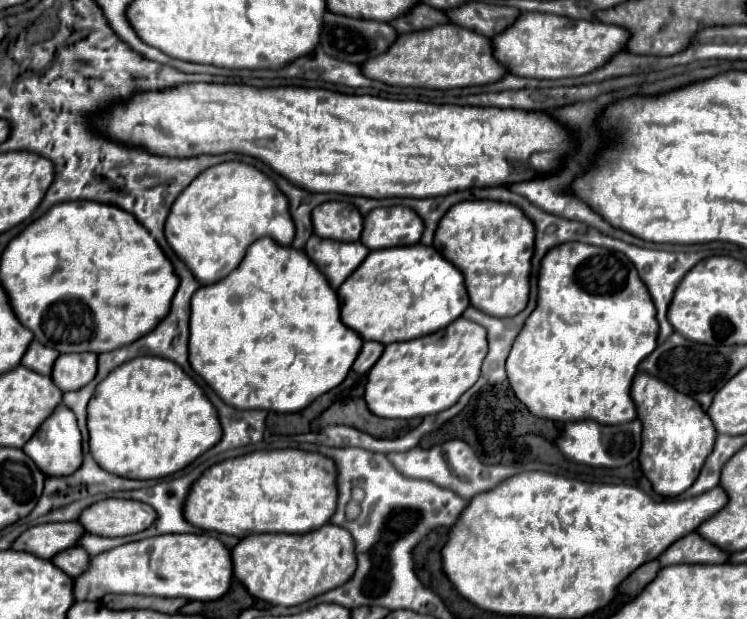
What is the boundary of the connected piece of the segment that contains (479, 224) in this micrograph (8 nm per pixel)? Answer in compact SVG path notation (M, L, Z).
M461 201L453 205L441 219L435 231L435 249L463 271L471 305L493 317L513 317L527 307L529 301L529 275L533 257L533 221L513 203L503 201Z

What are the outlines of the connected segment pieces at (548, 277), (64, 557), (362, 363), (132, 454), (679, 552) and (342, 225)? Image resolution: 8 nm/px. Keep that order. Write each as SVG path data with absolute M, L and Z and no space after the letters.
M563 243L553 247L545 259L541 261L541 273L539 273L539 301L535 311L529 315L529 319L525 321L525 327L521 329L521 333L517 335L513 349L509 353L507 359L507 377L509 383L517 395L517 399L537 417L543 419L551 419L551 421L581 421L581 419L593 419L597 423L629 423L637 417L635 411L635 403L631 399L631 383L633 377L637 373L639 363L653 353L653 349L657 347L657 319L655 319L655 307L653 307L653 299L645 287L645 283L641 283L641 277L637 273L637 269L633 267L633 263L623 255L623 253L615 253L603 247L593 247L587 243Z
M73 547L73 549L61 551L53 559L53 563L59 569L63 569L69 577L77 577L77 575L81 575L81 571L85 571L85 567L89 565L89 559L91 559L91 555L83 547Z
M367 341L367 343L363 345L357 361L353 363L353 369L355 369L357 373L367 373L367 371L377 363L377 359L383 355L383 349L385 349L385 345L377 343L377 341Z
M137 357L111 371L107 379L97 385L97 393L89 401L87 413L93 459L97 459L105 471L125 475L127 479L161 479L173 475L221 441L221 423L213 403L205 397L201 387L177 367L177 363L161 357Z
M689 533L683 539L675 541L661 557L661 565L677 565L677 563L725 563L729 553L719 549L717 545L703 539L699 533Z
M327 201L313 209L315 235L335 241L359 241L363 231L363 215L353 203Z

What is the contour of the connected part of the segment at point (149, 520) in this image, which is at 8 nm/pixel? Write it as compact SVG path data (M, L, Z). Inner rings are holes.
M103 499L87 507L79 517L93 535L101 537L141 533L153 525L153 519L157 519L153 507L133 499Z

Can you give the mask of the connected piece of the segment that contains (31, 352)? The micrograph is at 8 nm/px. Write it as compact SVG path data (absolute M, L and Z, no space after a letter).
M33 341L21 361L23 367L29 367L31 371L37 371L41 375L51 375L51 369L53 369L53 363L55 359L59 357L57 351L53 351L51 347L45 347L37 341Z

